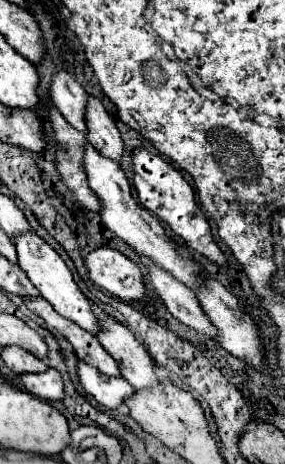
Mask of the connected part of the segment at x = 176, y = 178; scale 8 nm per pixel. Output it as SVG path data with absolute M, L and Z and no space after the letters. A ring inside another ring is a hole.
M133 149L131 151L131 169L133 169L133 185L139 197L139 203L151 211L153 215L157 215L165 225L171 227L171 231L175 235L179 235L185 245L201 255L205 255L207 259L211 259L213 263L219 265L227 265L225 255L221 253L221 249L215 245L209 223L203 215L203 211L197 207L195 203L195 193L191 189L191 185L183 179L183 175L169 165L165 159L161 159L159 155L147 151L147 149Z

